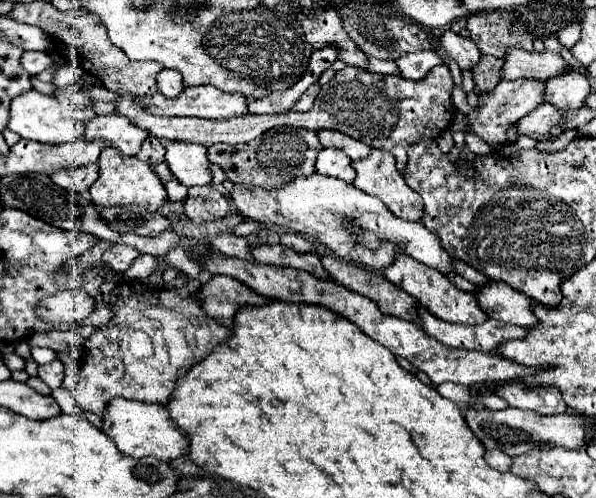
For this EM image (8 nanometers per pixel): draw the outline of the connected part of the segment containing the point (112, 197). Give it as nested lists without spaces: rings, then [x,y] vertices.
[[[107,147],[101,151],[99,179],[89,189],[89,195],[95,205],[117,205],[117,207],[141,205],[141,207],[147,207],[151,213],[155,213],[167,201],[167,191],[165,191],[163,183],[159,181],[157,173],[151,169],[151,165],[143,163],[137,157],[127,157],[127,155],[119,153],[119,149],[115,149],[115,147]]]

